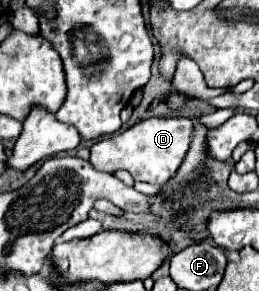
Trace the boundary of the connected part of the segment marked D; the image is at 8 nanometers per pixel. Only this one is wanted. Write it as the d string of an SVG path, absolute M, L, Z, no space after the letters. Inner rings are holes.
M149 118L125 132L99 140L91 146L91 164L101 172L127 170L135 182L165 184L181 166L193 134L193 122L187 118Z

